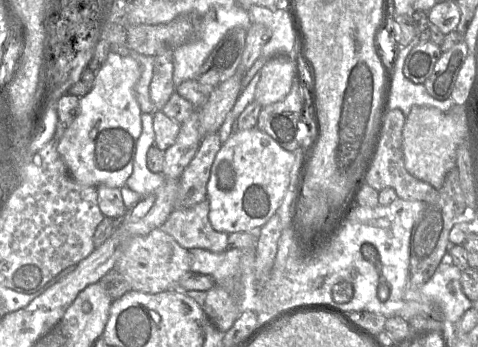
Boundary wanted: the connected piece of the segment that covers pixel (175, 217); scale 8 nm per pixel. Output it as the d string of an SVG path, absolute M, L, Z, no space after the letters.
M205 200L185 209L174 209L160 229L169 234L183 248L202 248L211 252L219 253L228 249L228 234L214 230L208 219L209 201Z

